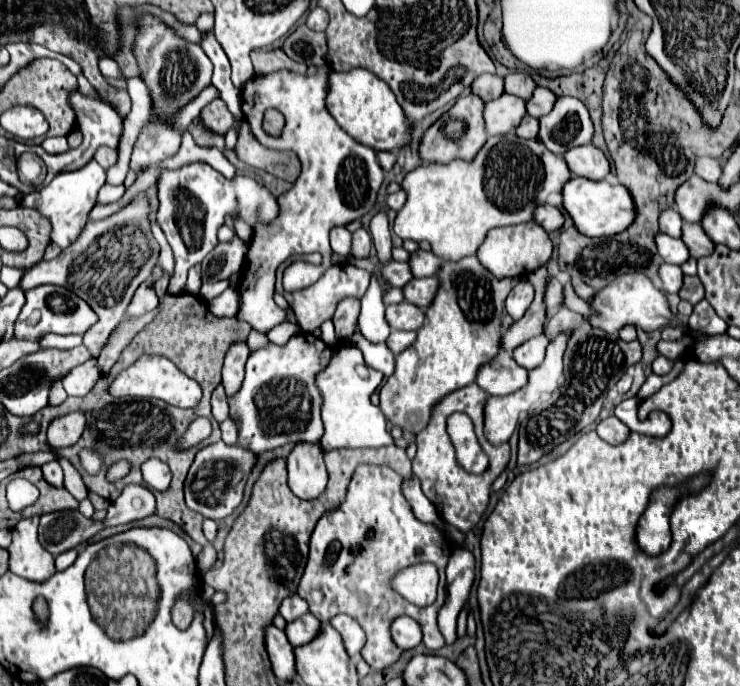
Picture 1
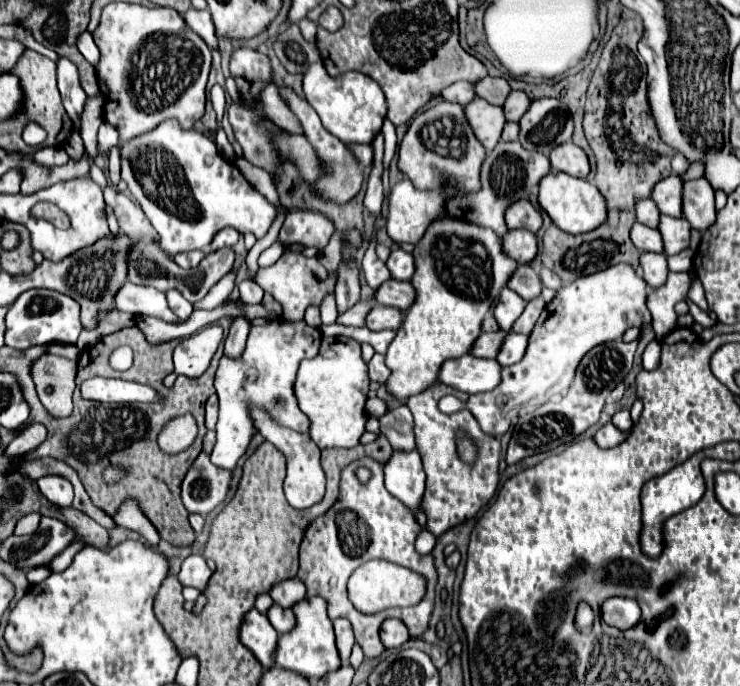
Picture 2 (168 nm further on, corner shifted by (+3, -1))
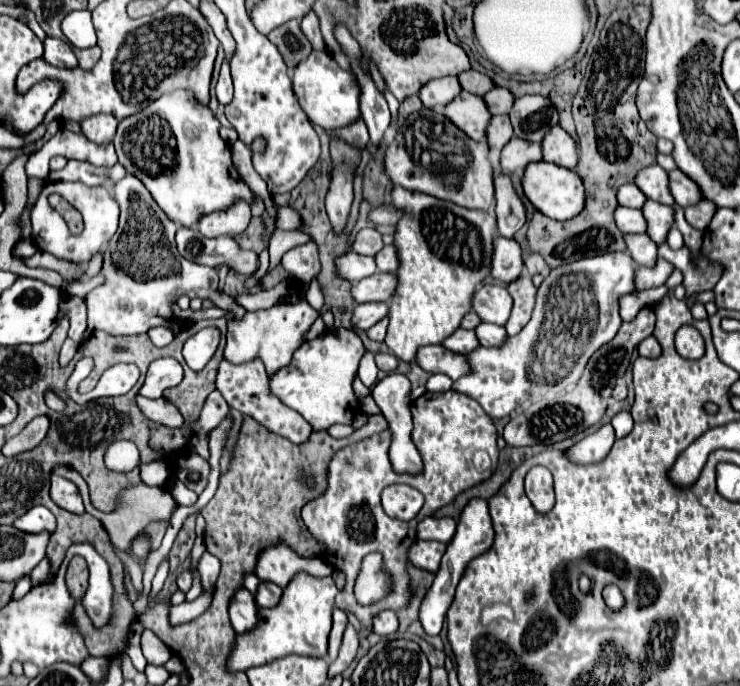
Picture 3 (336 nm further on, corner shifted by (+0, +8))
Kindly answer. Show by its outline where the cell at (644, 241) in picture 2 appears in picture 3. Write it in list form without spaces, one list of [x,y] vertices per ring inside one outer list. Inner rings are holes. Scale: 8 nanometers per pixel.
[[[618,206],[614,210],[614,222],[624,234],[640,234],[640,232],[644,232],[644,216],[640,214],[640,210]]]

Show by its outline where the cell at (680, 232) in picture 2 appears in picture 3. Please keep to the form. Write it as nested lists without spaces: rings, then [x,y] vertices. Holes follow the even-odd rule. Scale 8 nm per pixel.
[[[648,200],[648,202],[644,202],[644,206],[642,206],[642,214],[644,214],[646,224],[648,224],[646,234],[648,234],[656,244],[664,242],[670,226],[672,226],[672,206],[664,206],[664,204],[660,204],[660,202]]]

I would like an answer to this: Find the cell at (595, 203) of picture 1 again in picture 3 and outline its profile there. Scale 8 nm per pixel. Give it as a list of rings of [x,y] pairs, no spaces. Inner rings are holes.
[[[544,160],[532,162],[526,166],[522,176],[522,190],[526,198],[532,202],[532,206],[552,220],[574,218],[584,208],[584,186],[580,182],[580,176],[568,168],[562,168]]]

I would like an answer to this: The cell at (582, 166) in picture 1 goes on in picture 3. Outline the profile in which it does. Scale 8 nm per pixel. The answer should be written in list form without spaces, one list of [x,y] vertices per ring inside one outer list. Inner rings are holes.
[[[552,126],[550,132],[544,136],[542,154],[544,154],[544,162],[552,162],[556,166],[564,166],[570,170],[574,170],[578,162],[576,142],[560,126]]]

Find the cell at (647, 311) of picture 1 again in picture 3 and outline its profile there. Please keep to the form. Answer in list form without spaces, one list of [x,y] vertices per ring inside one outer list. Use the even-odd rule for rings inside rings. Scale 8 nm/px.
[[[608,252],[602,256],[582,258],[552,268],[550,274],[544,278],[544,282],[538,286],[536,304],[530,322],[516,336],[508,336],[500,346],[492,348],[478,346],[476,350],[468,352],[466,360],[470,372],[458,378],[452,384],[452,390],[474,398],[490,418],[504,418],[510,412],[514,412],[524,394],[530,390],[532,382],[538,384],[538,392],[542,392],[542,386],[548,388],[550,396],[562,390],[566,392],[570,386],[574,386],[580,380],[590,356],[616,336],[620,328],[618,298],[620,294],[628,294],[632,290],[634,290],[634,262],[628,252]]]

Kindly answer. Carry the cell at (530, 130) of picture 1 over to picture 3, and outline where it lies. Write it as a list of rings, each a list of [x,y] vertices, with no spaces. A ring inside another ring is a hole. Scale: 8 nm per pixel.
[[[492,116],[490,124],[486,128],[486,138],[488,138],[488,146],[492,150],[502,148],[512,138],[510,118],[508,116]]]

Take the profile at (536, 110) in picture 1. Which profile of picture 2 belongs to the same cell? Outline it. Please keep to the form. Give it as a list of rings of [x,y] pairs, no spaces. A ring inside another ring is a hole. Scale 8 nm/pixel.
[[[511,91],[509,99],[505,101],[505,117],[507,121],[519,121],[529,111],[531,99],[523,91]]]

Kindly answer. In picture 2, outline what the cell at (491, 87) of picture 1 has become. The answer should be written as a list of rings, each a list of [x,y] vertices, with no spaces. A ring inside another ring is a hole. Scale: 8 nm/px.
[[[457,81],[453,85],[449,85],[445,91],[441,91],[441,97],[447,101],[455,101],[455,103],[471,103],[475,99],[475,85],[469,81]]]

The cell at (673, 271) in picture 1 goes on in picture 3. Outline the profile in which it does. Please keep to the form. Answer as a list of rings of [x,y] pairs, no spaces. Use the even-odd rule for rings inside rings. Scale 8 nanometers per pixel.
[[[624,234],[626,250],[640,266],[654,266],[656,264],[656,242],[652,242],[646,234]]]

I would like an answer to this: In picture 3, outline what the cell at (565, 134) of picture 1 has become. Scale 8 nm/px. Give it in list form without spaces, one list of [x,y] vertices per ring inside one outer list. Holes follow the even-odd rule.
[[[522,96],[516,98],[510,110],[510,122],[514,136],[528,142],[542,142],[544,134],[558,124],[558,112],[544,96]]]

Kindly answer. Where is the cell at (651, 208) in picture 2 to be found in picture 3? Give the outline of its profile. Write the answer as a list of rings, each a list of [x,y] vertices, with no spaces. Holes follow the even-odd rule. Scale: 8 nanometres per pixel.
[[[622,184],[616,192],[616,200],[618,200],[618,204],[628,206],[628,208],[640,208],[646,202],[644,194],[640,194],[636,184]]]

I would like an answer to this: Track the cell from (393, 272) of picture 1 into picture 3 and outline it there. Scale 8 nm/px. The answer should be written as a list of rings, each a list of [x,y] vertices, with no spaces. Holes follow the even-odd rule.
[[[344,252],[334,260],[336,276],[348,282],[362,280],[366,276],[372,276],[376,272],[376,262],[372,262],[372,256],[362,256],[356,252]]]

